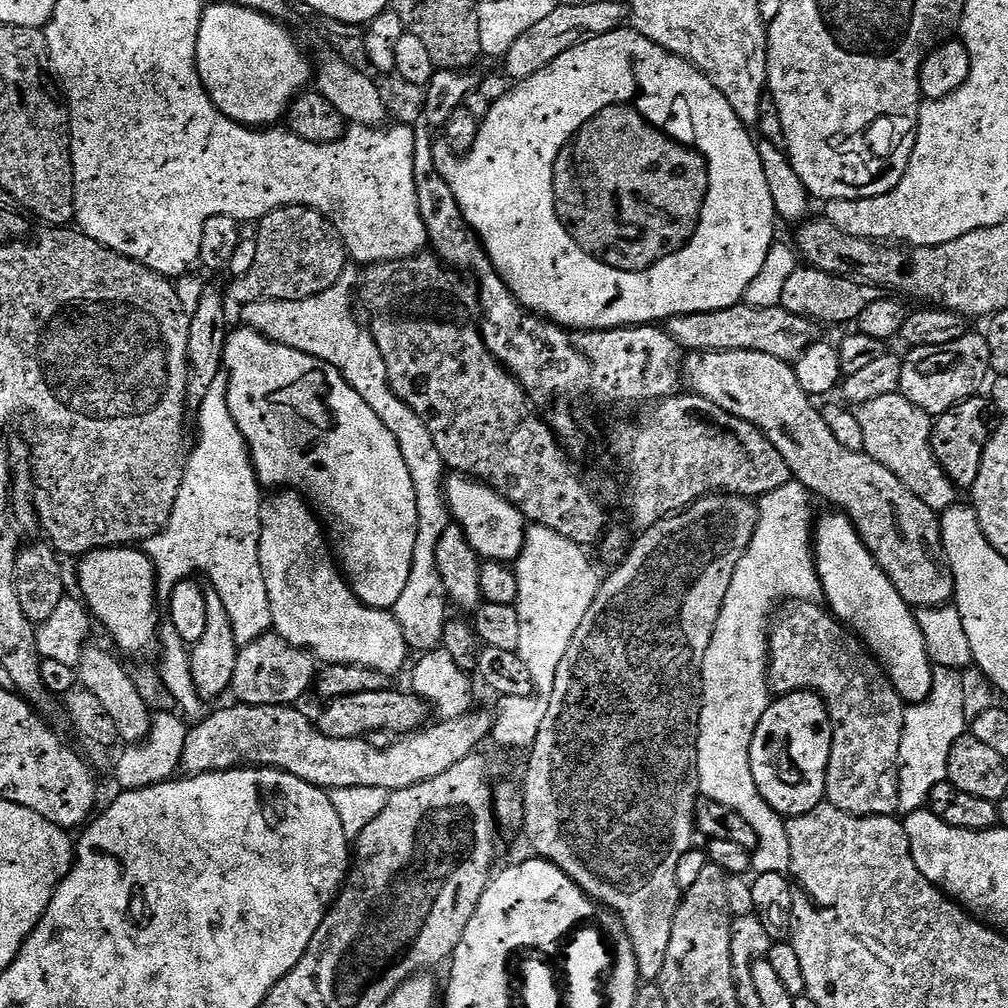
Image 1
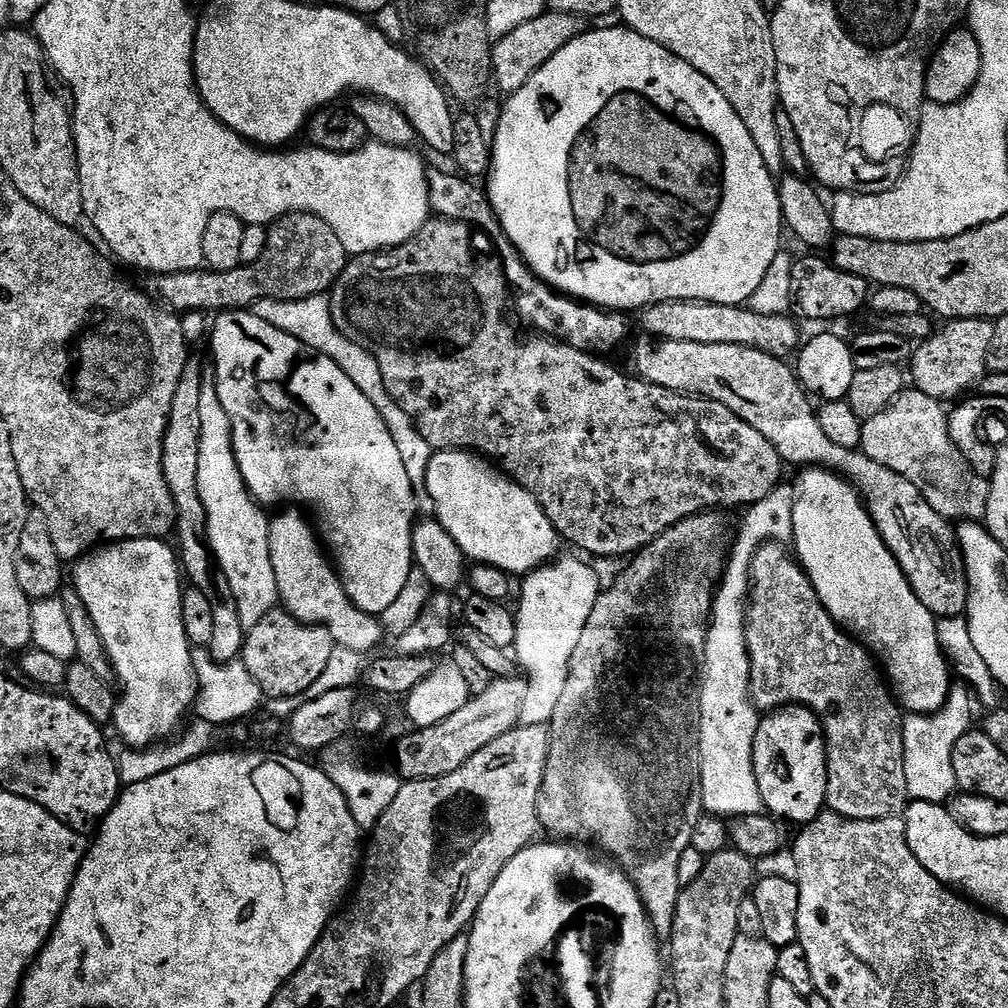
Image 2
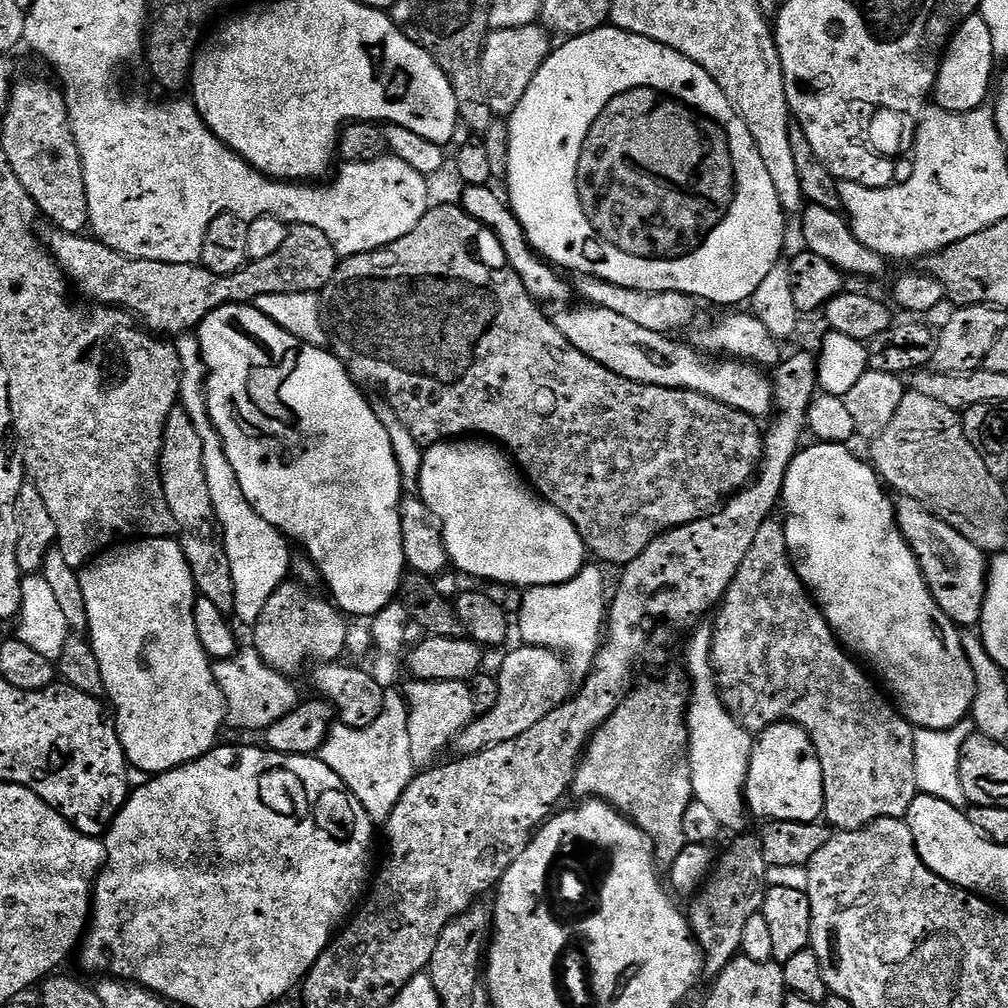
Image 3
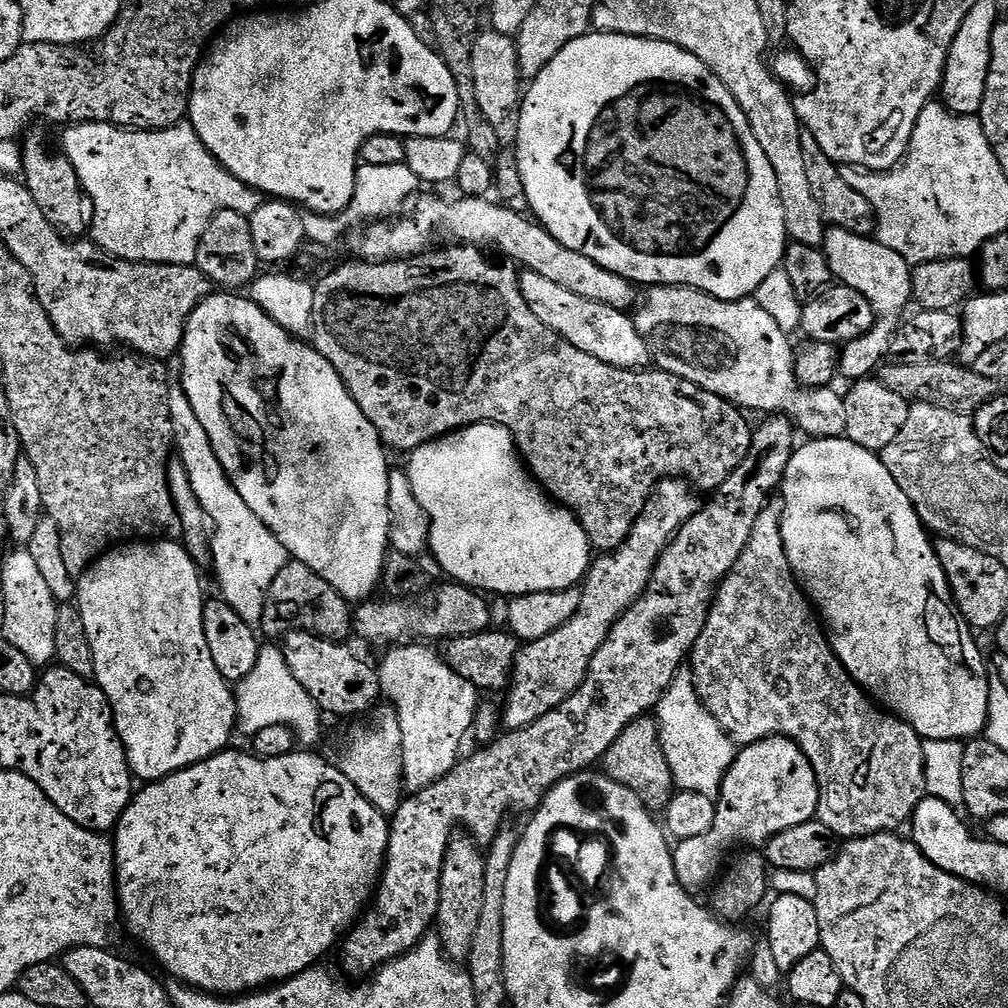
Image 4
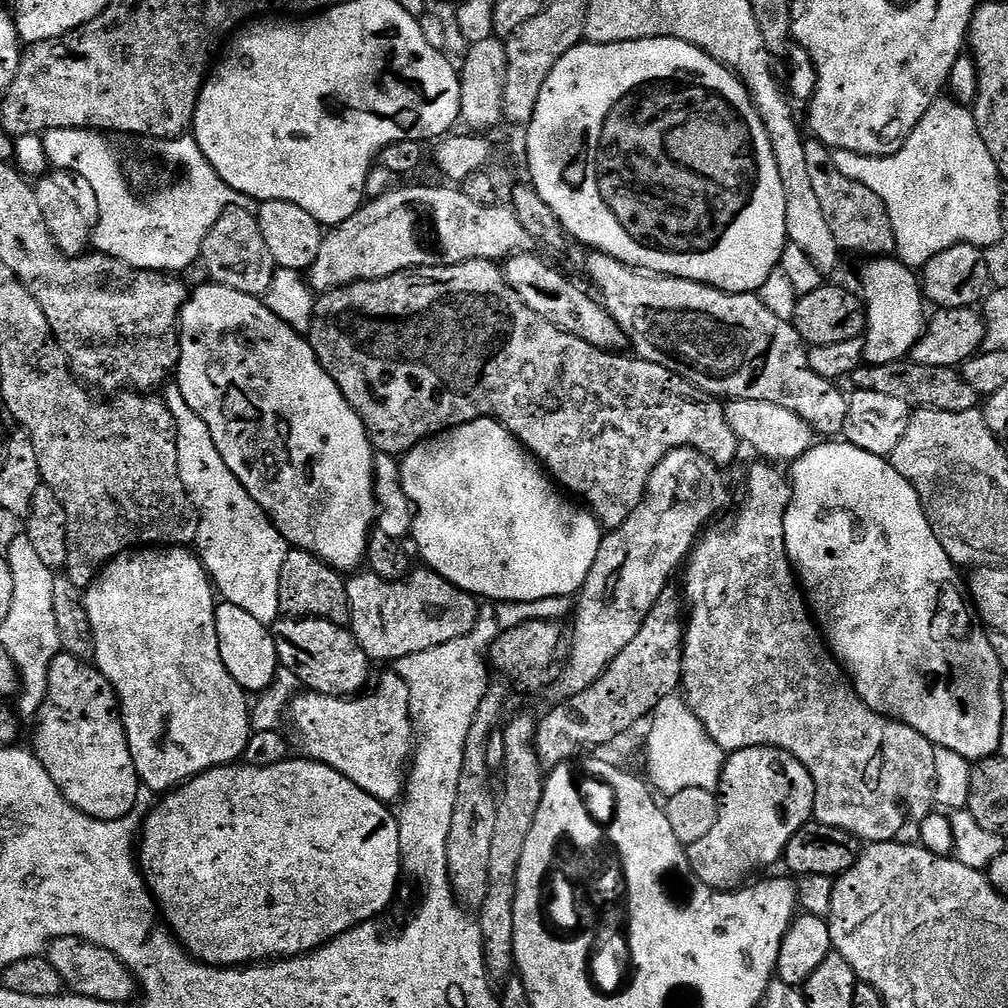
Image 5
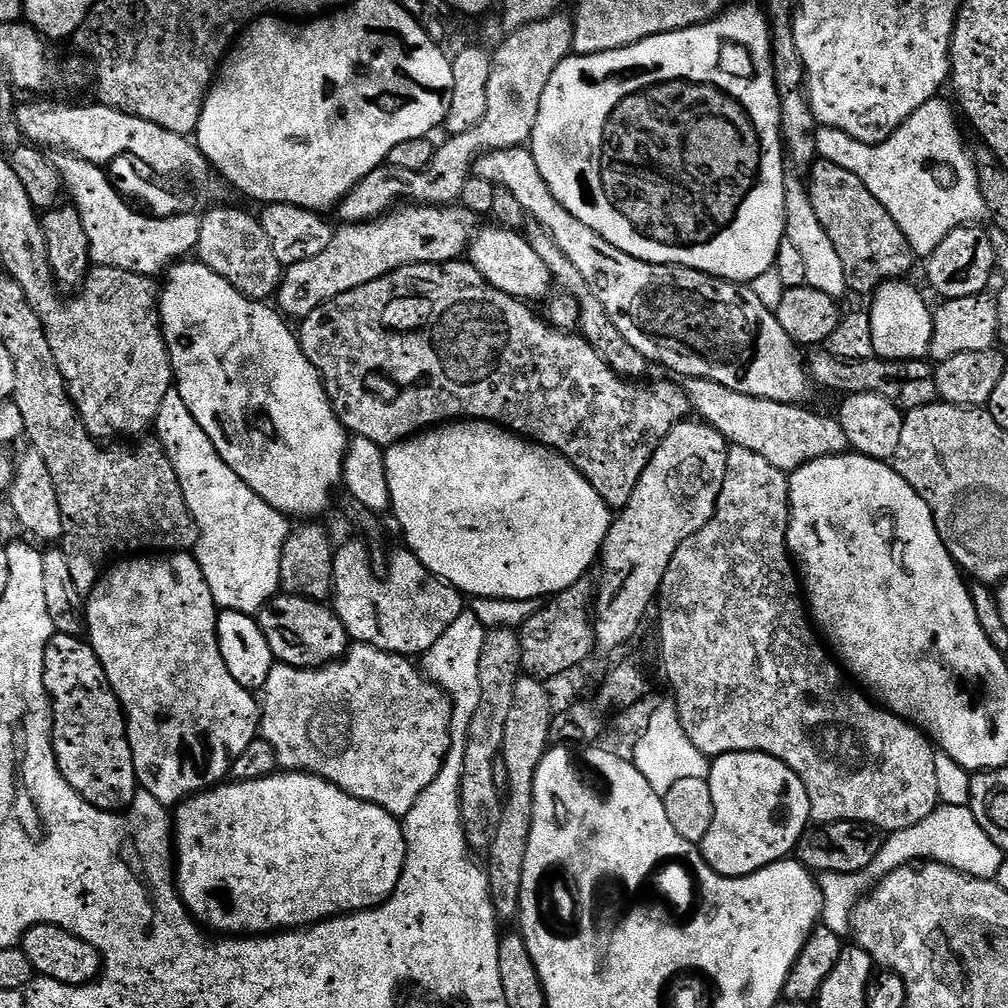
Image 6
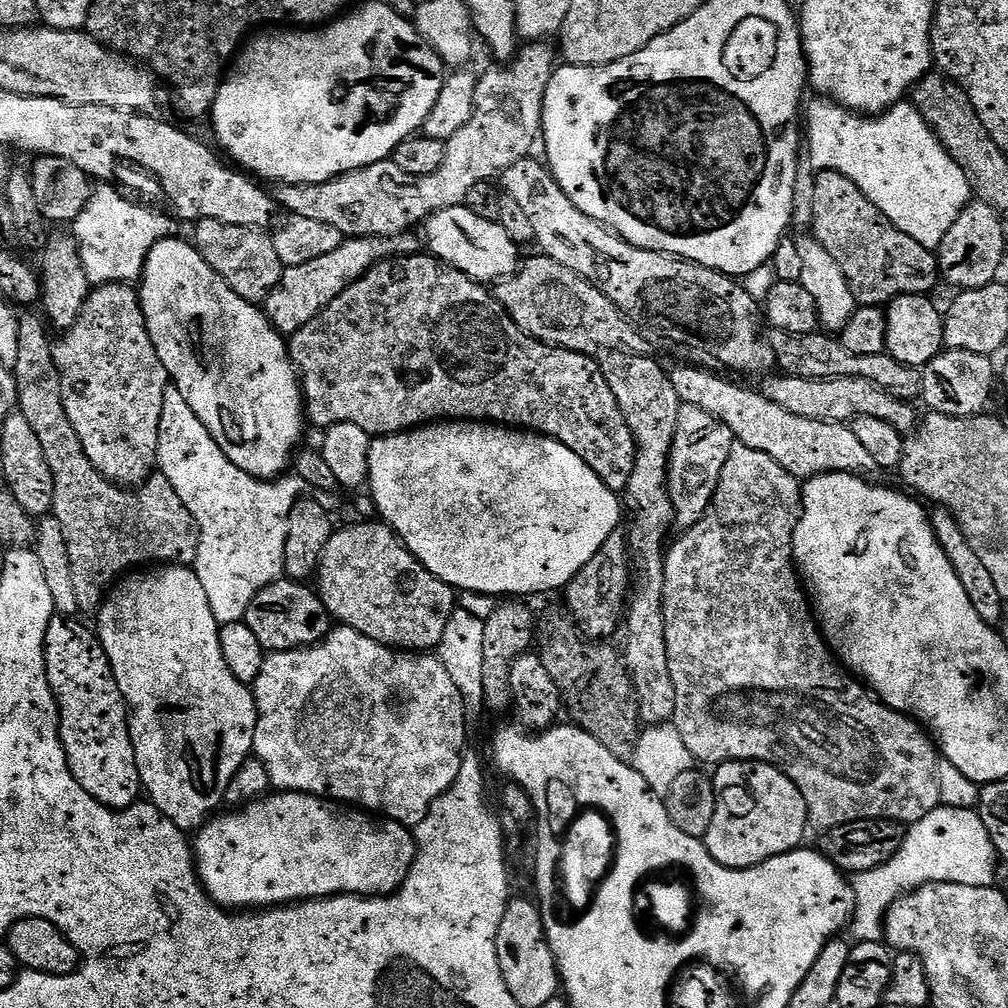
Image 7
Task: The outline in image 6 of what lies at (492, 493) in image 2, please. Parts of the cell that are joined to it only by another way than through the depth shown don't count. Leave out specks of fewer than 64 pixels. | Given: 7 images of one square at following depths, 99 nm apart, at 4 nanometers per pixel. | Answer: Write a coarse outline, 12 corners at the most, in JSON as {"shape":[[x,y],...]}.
{"shape":[[490,420],[386,452],[404,540],[472,598],[589,575],[614,512]]}

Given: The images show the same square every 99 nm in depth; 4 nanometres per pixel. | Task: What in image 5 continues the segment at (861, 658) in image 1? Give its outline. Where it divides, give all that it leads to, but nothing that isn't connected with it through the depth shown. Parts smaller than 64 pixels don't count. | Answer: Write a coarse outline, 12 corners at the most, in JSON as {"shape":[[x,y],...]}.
{"shape":[[744,476],[686,561],[682,695],[781,748],[812,814],[886,844],[935,750],[856,693],[788,560],[789,477]]}

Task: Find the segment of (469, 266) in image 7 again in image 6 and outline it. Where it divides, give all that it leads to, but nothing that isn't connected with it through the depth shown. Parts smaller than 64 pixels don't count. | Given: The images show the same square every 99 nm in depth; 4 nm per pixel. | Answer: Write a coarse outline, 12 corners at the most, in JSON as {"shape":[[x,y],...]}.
{"shape":[[481,227],[467,259],[515,300],[554,284],[524,234]]}

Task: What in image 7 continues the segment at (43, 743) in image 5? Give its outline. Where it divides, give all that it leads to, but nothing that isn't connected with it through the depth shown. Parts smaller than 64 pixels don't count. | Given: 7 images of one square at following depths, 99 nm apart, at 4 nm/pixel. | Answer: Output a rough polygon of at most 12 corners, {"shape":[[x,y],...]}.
{"shape":[[53,615],[48,685],[74,778],[113,810],[142,785],[93,629]]}

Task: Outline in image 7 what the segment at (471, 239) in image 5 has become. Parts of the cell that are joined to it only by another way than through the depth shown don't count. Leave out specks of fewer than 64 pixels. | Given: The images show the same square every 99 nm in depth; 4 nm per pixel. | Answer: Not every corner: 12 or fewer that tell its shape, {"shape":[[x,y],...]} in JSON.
{"shape":[[419,235],[354,236],[285,268],[262,311],[302,330],[375,264],[421,251]]}

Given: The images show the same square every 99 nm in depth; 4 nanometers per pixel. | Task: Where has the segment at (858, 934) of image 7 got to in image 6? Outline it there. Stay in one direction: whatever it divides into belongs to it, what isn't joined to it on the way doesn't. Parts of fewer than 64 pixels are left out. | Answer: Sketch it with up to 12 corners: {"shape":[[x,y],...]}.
{"shape":[[941,803],[861,871],[817,875],[823,927],[852,932],[894,870],[942,864],[993,880],[1006,862],[971,808]]}

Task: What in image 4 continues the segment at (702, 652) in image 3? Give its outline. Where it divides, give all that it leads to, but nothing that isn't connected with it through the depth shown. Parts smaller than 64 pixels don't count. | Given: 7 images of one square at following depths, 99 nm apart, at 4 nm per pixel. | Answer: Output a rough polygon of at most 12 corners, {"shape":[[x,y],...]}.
{"shape":[[681,670],[656,705],[673,785],[715,797],[738,748]]}

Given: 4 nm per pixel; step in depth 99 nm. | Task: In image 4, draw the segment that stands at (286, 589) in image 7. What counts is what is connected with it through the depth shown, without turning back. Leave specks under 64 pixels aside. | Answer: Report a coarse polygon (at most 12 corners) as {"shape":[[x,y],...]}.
{"shape":[[310,630],[283,637],[288,668],[325,715],[381,699],[379,671]]}

